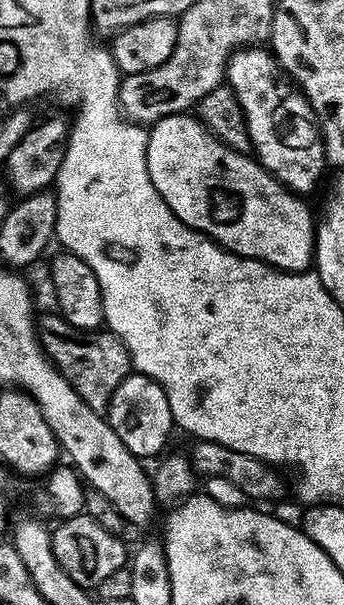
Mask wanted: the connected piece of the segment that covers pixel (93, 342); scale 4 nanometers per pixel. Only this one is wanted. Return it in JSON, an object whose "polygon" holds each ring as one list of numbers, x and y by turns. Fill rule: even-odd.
{"polygon":[[59,314,39,317,36,334,40,337,40,347,44,349,48,359,55,364,57,370,70,382,70,386,76,391,78,398,82,398,82,402,86,402,86,406,90,406,90,410,101,414,107,413,108,403,114,394,114,390,118,390,121,382,133,371,132,359,123,342,107,330,94,332,78,330,67,324]]}

